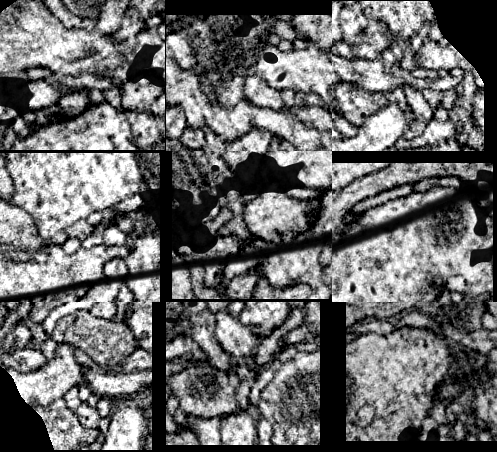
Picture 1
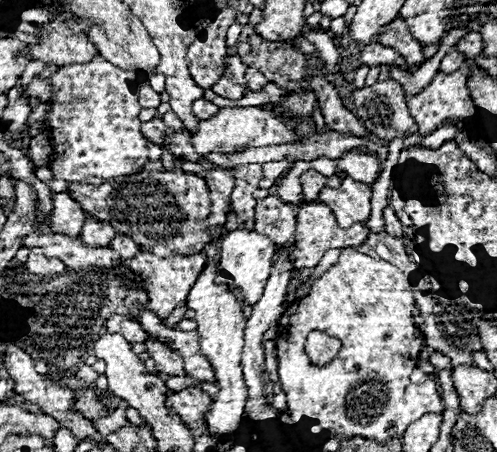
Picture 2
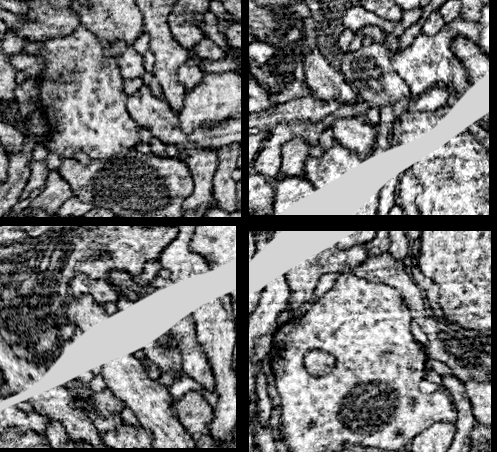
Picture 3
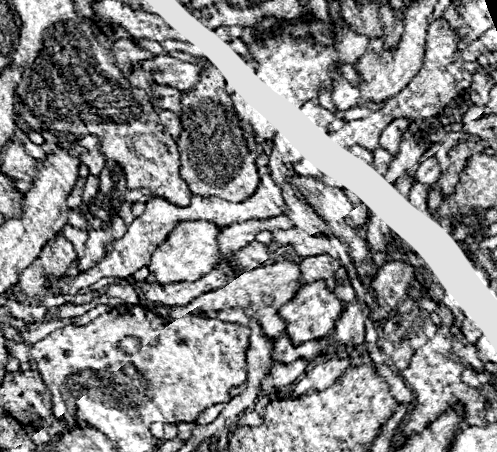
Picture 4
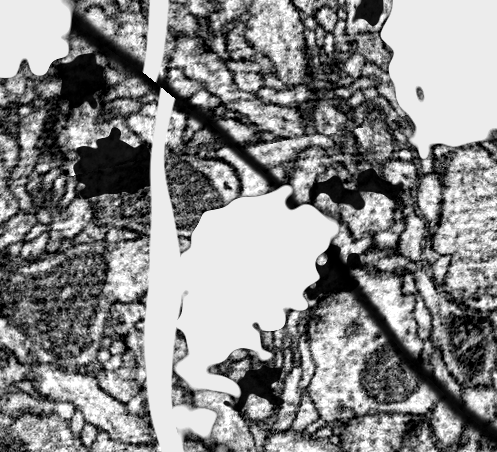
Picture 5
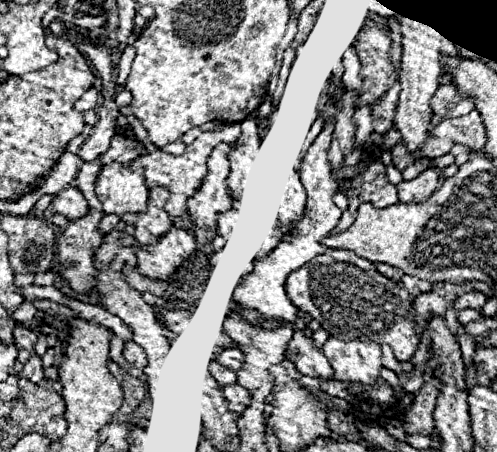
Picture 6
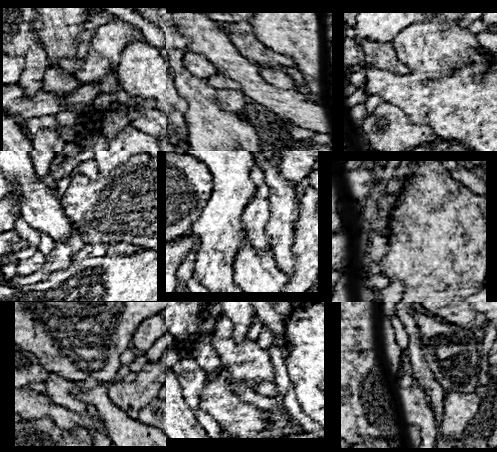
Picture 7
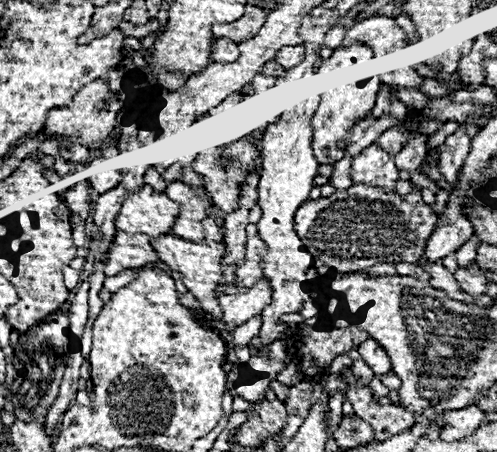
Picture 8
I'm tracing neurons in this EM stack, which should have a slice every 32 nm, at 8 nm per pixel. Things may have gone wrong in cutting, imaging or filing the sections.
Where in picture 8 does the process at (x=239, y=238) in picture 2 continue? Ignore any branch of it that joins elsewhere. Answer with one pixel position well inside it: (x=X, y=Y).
(x=238, y=308)

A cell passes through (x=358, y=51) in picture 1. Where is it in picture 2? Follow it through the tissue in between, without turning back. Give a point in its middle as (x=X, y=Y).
(x=137, y=443)

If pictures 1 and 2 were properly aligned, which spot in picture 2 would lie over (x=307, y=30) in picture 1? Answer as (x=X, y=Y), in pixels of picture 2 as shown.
(x=93, y=393)

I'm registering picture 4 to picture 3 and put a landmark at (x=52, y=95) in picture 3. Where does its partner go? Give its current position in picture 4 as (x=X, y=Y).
(x=295, y=30)

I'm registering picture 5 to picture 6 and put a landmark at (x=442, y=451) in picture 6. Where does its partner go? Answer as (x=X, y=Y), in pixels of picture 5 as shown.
(x=0, y=117)

